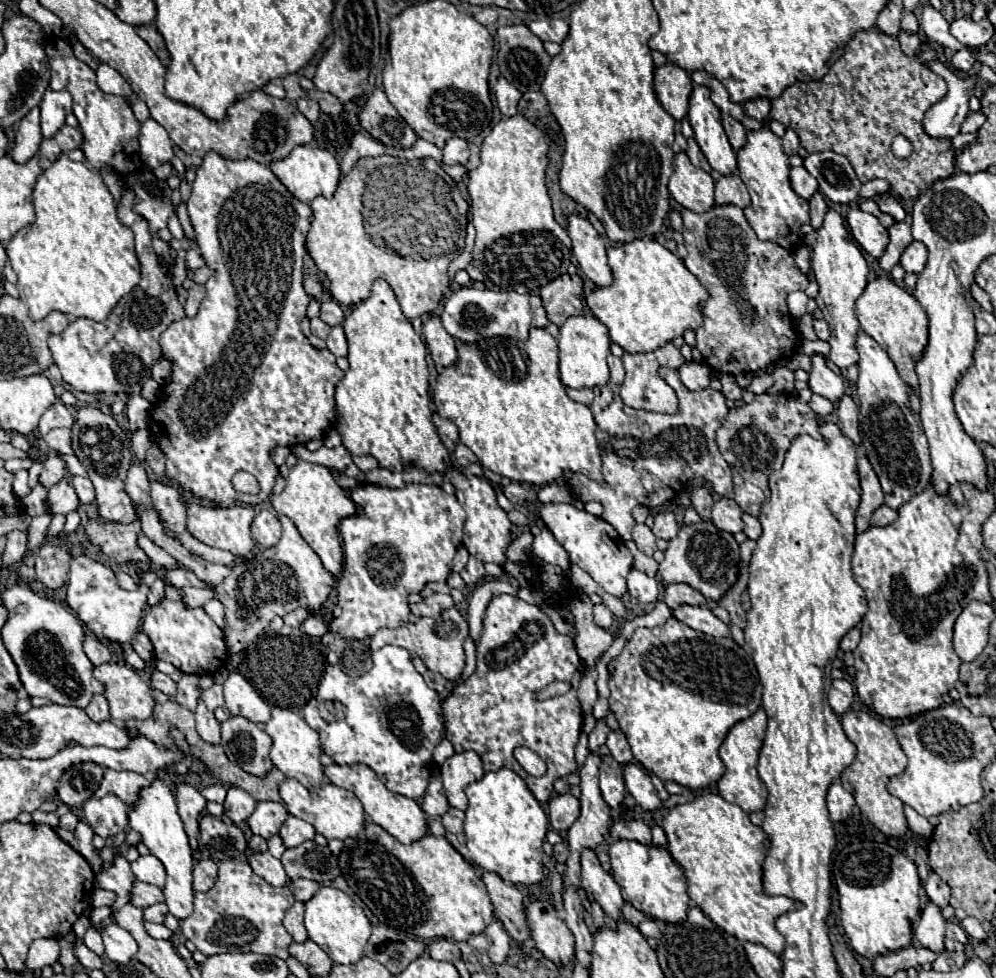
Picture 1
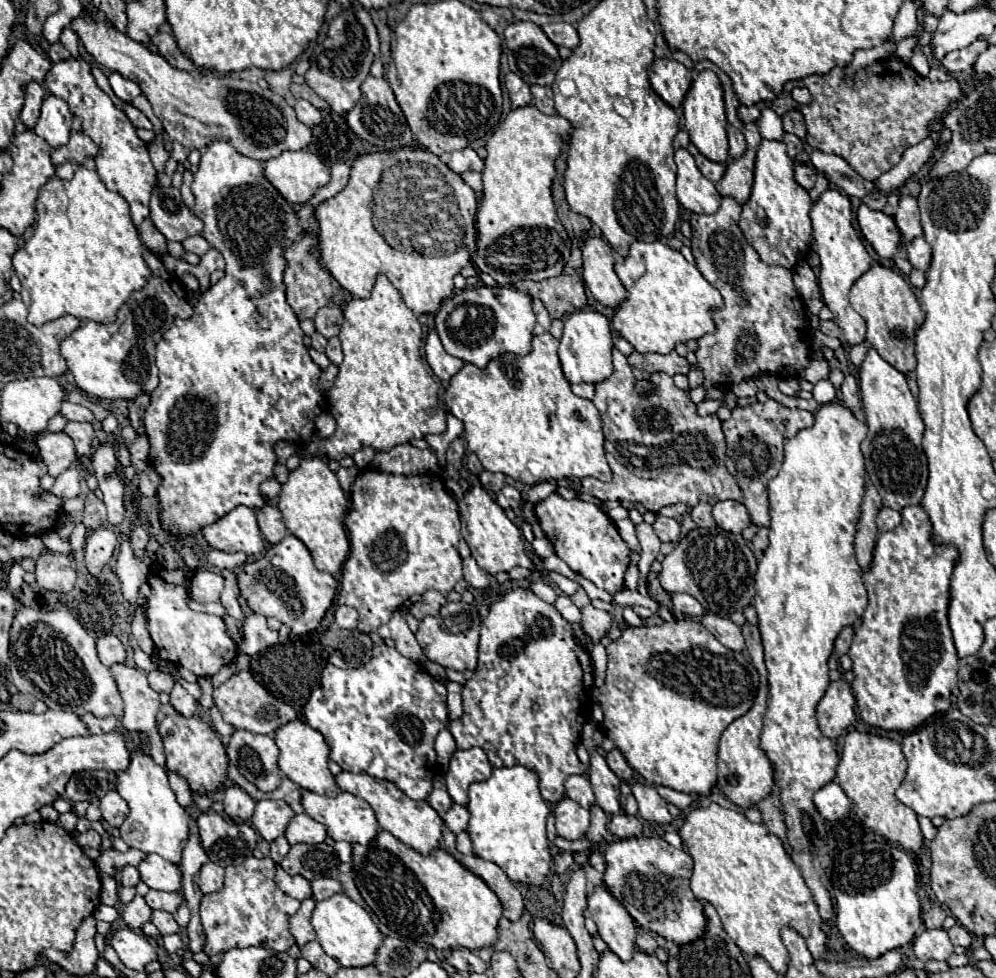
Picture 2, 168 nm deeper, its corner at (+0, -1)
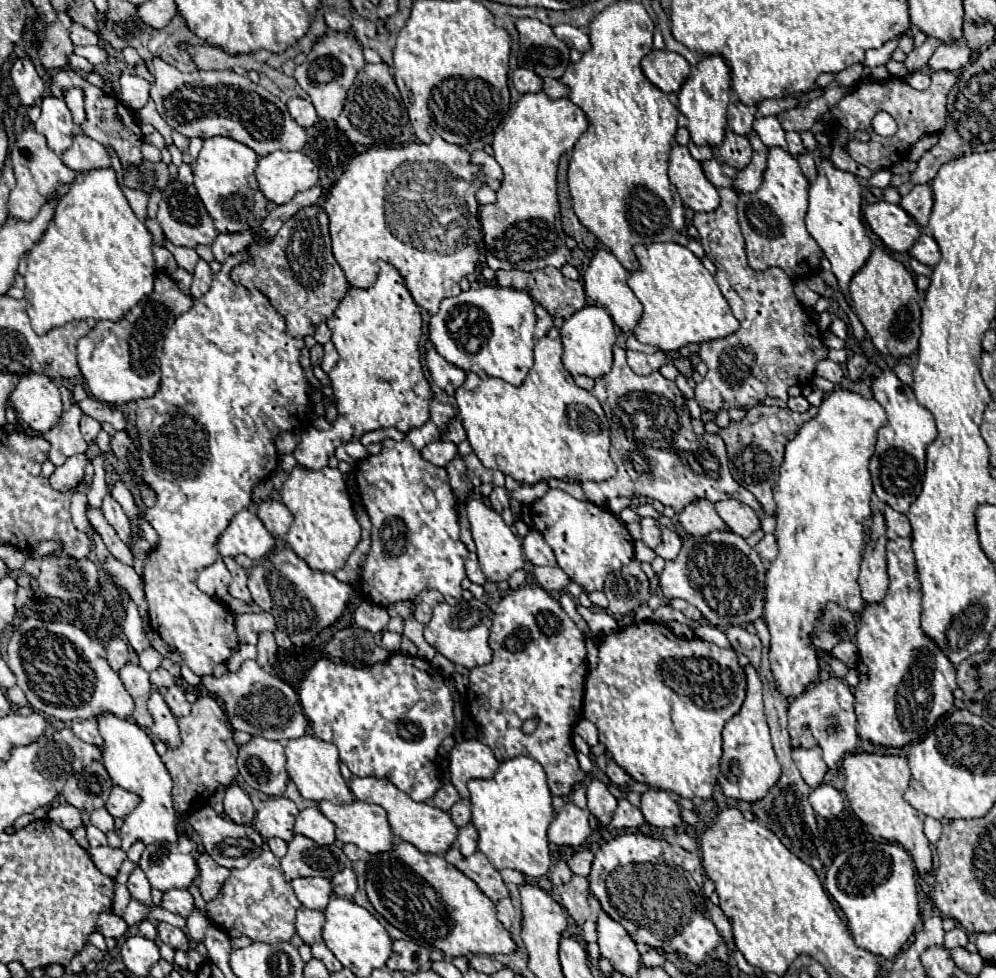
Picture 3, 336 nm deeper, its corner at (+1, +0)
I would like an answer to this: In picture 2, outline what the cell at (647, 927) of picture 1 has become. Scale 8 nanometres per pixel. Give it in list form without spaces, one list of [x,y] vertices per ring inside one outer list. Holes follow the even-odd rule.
[[[641,932],[637,936],[637,948],[645,954],[655,954],[655,948],[657,948],[657,942],[655,938],[649,934],[649,932]]]

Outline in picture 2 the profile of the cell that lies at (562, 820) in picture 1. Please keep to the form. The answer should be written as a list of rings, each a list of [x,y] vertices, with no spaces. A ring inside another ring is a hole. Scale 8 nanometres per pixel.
[[[563,798],[555,806],[555,818],[557,818],[557,836],[565,840],[579,840],[587,828],[589,828],[589,810],[581,808],[571,798]]]

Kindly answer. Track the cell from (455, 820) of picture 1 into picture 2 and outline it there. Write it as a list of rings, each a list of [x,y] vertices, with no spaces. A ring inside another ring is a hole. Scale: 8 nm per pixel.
[[[453,804],[449,808],[449,812],[445,812],[443,816],[445,820],[445,826],[453,832],[453,834],[459,834],[463,830],[467,830],[467,822],[469,822],[469,812],[465,806],[459,806],[459,804]]]

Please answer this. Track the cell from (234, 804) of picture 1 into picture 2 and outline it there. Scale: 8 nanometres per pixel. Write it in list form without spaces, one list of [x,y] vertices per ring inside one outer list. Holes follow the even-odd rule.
[[[229,786],[227,792],[225,792],[223,806],[225,806],[225,814],[227,814],[235,824],[243,824],[243,822],[249,822],[249,820],[251,820],[255,802],[253,802],[251,796],[249,796],[245,790],[241,790],[239,786]]]

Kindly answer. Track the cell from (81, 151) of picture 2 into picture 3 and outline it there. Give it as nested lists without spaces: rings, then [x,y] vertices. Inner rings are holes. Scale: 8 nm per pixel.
[[[76,135],[70,149],[62,153],[62,163],[76,173],[110,167],[108,151],[88,135]]]

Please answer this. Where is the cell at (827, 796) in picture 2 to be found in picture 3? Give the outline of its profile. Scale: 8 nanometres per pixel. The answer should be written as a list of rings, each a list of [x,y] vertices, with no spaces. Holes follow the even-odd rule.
[[[820,785],[816,787],[808,801],[812,803],[814,811],[826,819],[832,819],[832,817],[838,817],[844,809],[844,797],[838,789],[834,789],[832,785]]]

